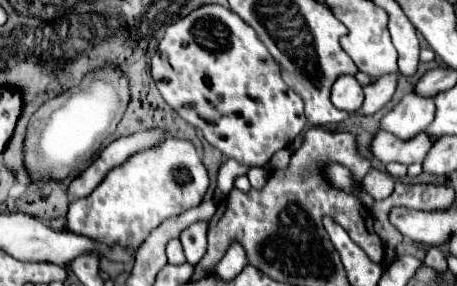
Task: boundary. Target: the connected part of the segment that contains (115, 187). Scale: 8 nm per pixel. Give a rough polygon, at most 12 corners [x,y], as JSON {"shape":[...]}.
{"shape":[[168,137],[72,201],[64,231],[138,251],[210,177]]}

